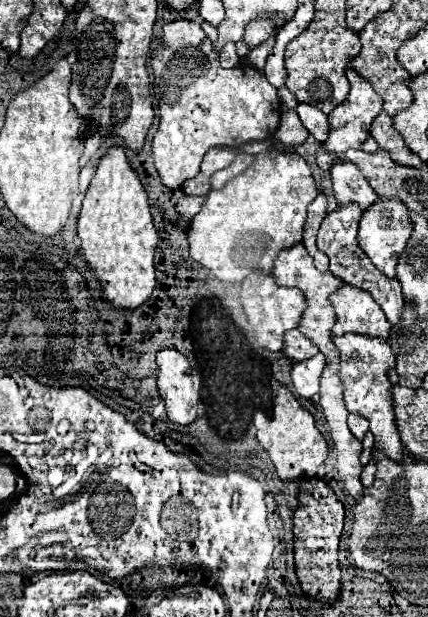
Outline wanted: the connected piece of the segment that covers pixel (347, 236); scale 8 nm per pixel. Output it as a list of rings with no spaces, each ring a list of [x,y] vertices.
[[[355,202],[347,204],[347,206],[339,206],[337,210],[329,212],[323,218],[319,234],[317,234],[317,248],[323,254],[327,254],[327,258],[331,260],[329,268],[337,278],[341,278],[343,282],[347,282],[351,286],[367,290],[375,298],[375,302],[383,308],[391,326],[397,326],[399,320],[401,320],[401,314],[405,310],[405,300],[403,300],[403,294],[401,294],[401,286],[399,286],[397,278],[387,278],[383,272],[379,272],[375,268],[375,264],[363,254],[363,250],[359,250],[357,226],[359,226],[361,214],[363,214],[363,210],[359,210],[359,206],[355,206]]]

